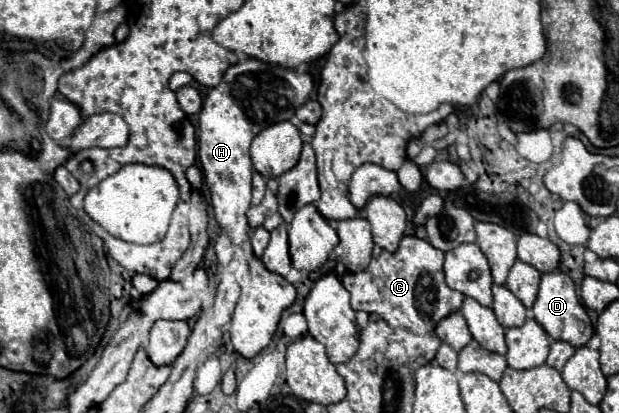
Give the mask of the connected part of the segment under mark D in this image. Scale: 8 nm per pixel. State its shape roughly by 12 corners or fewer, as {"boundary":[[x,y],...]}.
{"boundary":[[561,270],[541,274],[535,320],[573,346],[593,336],[575,282]]}

